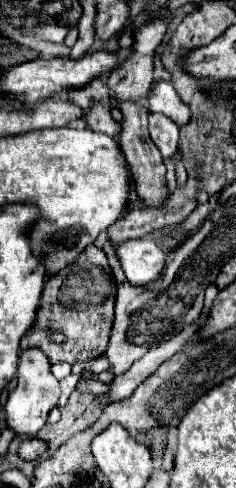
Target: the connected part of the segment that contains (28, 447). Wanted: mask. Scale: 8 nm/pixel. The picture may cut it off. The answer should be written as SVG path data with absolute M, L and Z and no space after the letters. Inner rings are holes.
M27 438L25 442L19 444L17 454L19 454L19 458L23 458L23 460L35 460L35 458L41 456L45 450L47 450L47 442L43 442L43 440L39 440L39 438Z

